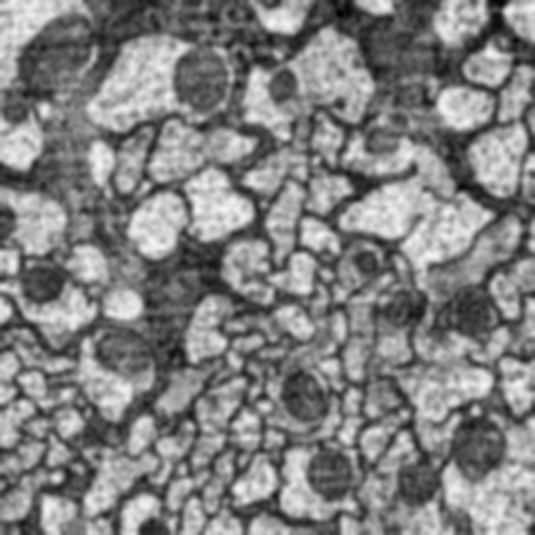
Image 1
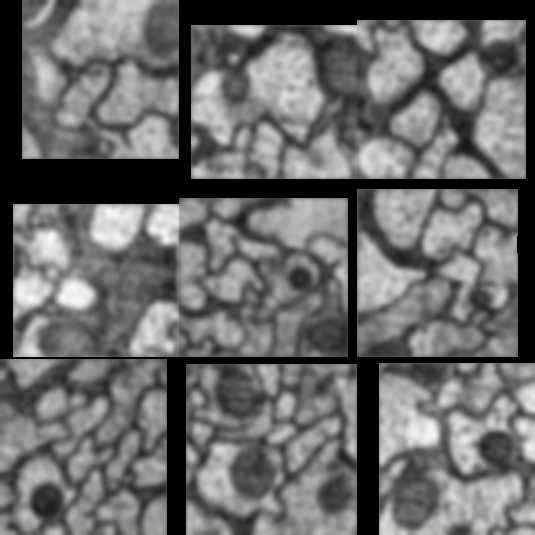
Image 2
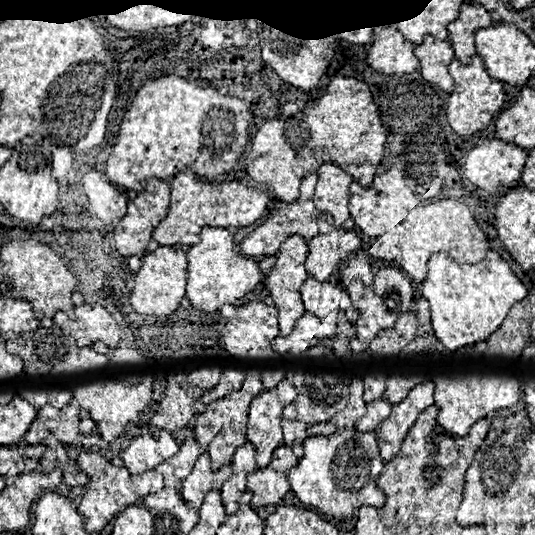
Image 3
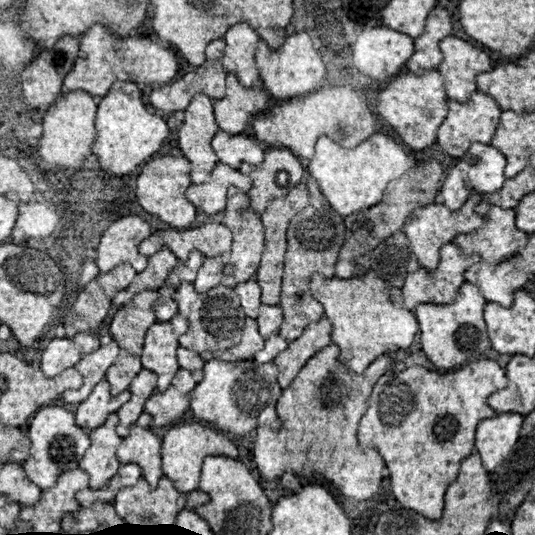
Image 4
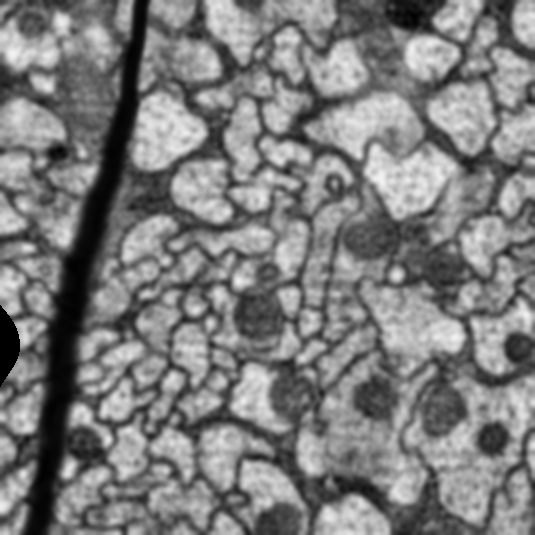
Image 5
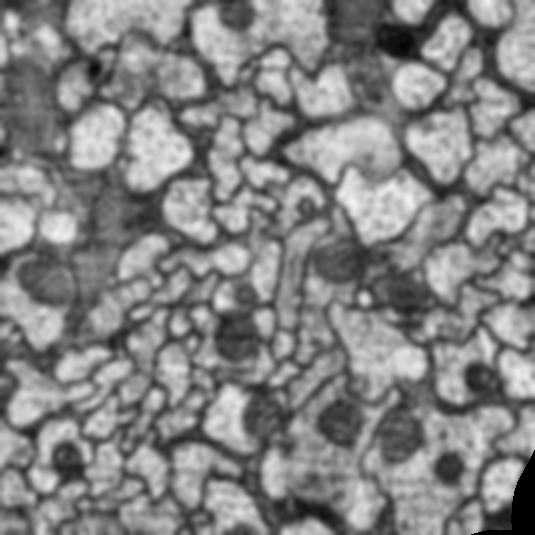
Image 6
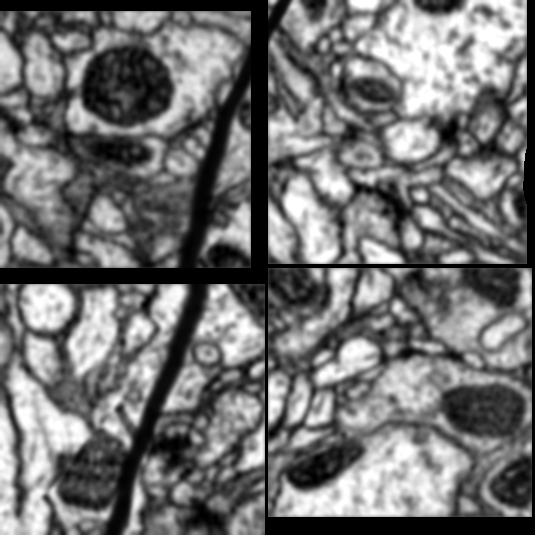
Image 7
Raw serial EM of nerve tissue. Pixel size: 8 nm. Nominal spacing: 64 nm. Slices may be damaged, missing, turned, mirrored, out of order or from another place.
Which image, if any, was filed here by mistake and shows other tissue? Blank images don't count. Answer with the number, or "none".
7

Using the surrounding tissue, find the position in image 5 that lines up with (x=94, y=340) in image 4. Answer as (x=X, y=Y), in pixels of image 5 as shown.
(x=115, y=335)

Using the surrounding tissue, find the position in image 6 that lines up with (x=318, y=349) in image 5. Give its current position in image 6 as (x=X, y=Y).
(x=290, y=373)

